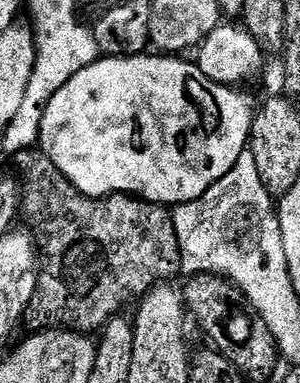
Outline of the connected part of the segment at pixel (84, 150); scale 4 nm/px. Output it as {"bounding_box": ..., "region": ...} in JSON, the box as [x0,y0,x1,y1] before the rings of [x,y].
{"bounding_box":[38,54,255,206],"region":[[[141,54],[136,56],[105,56],[103,55],[96,62],[84,66],[80,74],[72,74],[56,94],[48,102],[44,110],[44,118],[40,122],[40,134],[38,135],[38,144],[40,151],[76,186],[78,192],[86,196],[136,196],[139,200],[147,200],[150,204],[161,204],[163,206],[177,206],[186,204],[190,200],[195,200],[204,195],[208,189],[214,185],[217,180],[224,178],[232,166],[236,166],[238,159],[242,157],[243,152],[247,151],[250,142],[250,123],[254,120],[255,109],[250,108],[250,100],[237,87],[229,84],[218,84],[216,81],[210,81],[208,77],[198,68],[197,63],[190,64],[181,55],[178,54]]]}

